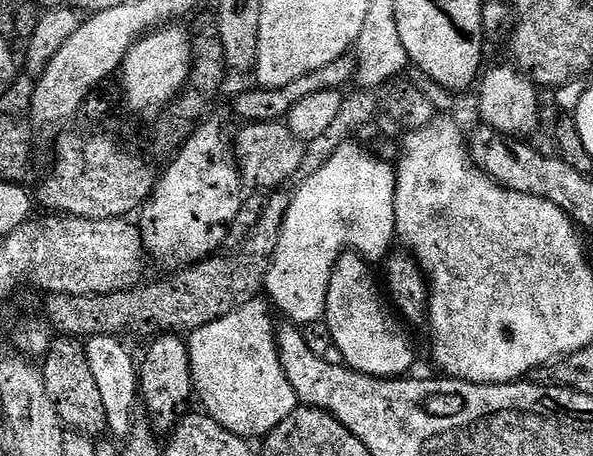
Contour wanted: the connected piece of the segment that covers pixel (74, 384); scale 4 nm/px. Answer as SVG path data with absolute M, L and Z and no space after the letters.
M68 336L54 339L44 362L43 373L47 392L55 401L64 425L69 428L73 426L89 436L102 437L107 428L109 409L103 396L102 385L96 380L96 371L87 358L82 341Z

